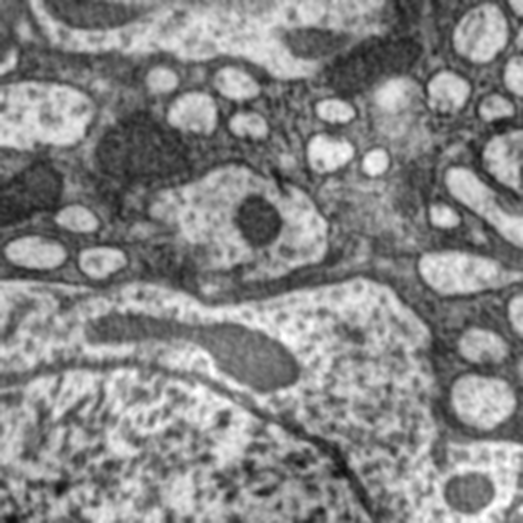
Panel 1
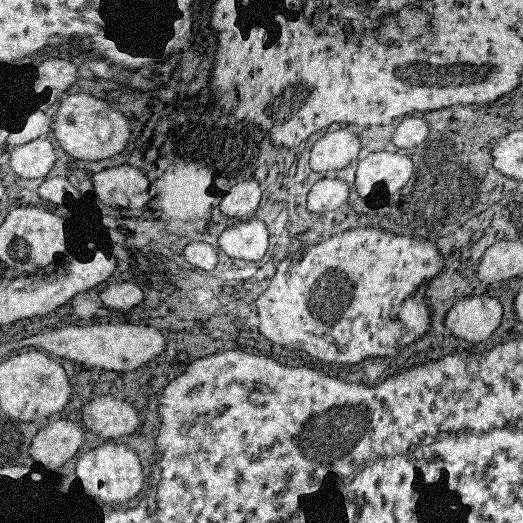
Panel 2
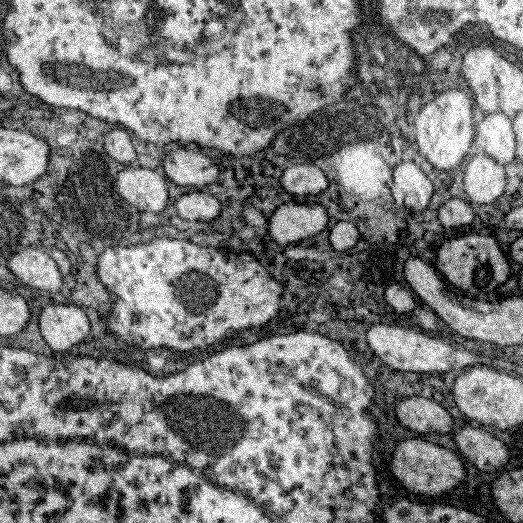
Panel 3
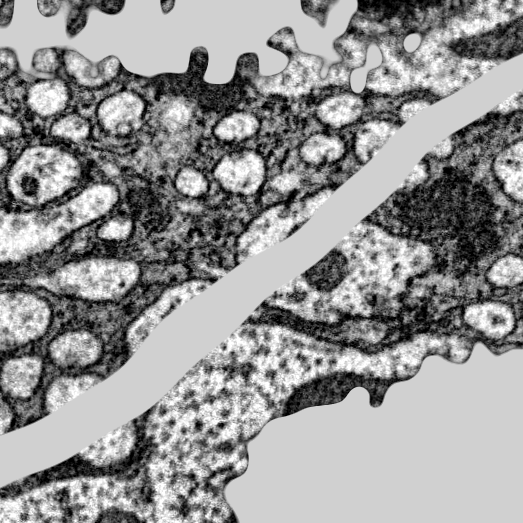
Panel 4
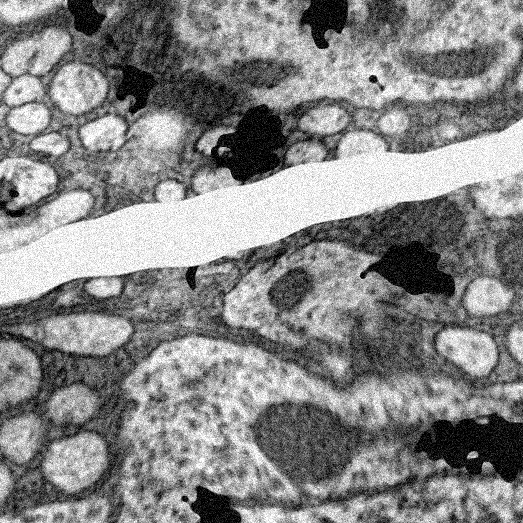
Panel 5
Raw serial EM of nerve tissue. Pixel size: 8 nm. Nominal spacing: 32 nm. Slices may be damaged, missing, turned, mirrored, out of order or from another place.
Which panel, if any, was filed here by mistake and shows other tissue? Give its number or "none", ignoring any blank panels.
none

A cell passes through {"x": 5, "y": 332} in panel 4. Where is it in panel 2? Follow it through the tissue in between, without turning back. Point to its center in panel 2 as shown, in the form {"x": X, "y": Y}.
{"x": 28, "y": 388}

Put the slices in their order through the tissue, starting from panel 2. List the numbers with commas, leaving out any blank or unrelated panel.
2, 3, 5, 1, 4

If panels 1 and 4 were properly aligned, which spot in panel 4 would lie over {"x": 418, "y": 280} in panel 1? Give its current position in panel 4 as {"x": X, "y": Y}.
{"x": 139, "y": 285}

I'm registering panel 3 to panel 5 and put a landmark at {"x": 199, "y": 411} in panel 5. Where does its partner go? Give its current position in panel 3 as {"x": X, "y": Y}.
{"x": 297, "y": 418}

